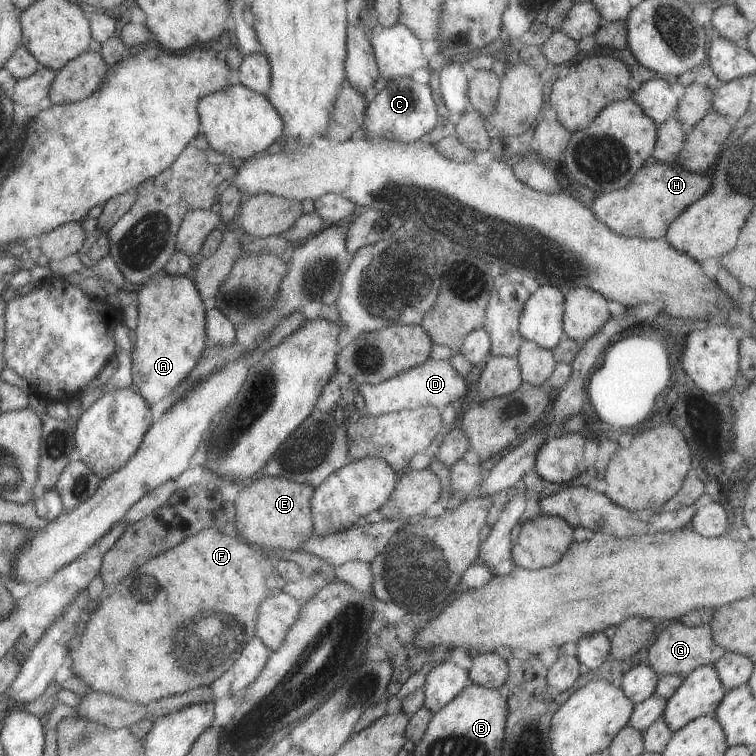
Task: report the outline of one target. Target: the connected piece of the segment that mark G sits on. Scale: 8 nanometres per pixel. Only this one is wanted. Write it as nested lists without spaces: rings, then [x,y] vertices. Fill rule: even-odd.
[[[678,620],[663,629],[656,640],[651,641],[647,649],[647,664],[659,675],[679,674],[688,676],[695,668],[702,665],[714,665],[726,652],[713,641],[711,626],[701,624],[689,627]]]

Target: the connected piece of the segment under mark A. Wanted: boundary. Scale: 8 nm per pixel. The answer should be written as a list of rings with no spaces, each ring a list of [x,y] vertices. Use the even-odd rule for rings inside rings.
[[[158,272],[159,280],[138,287],[136,342],[131,353],[134,388],[151,406],[166,398],[198,364],[207,348],[207,312],[191,277]]]

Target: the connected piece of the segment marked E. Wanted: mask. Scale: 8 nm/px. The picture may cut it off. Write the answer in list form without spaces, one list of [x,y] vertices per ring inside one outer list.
[[[281,476],[260,477],[240,490],[233,501],[236,528],[243,540],[260,549],[298,550],[313,536],[310,499],[314,487]]]

